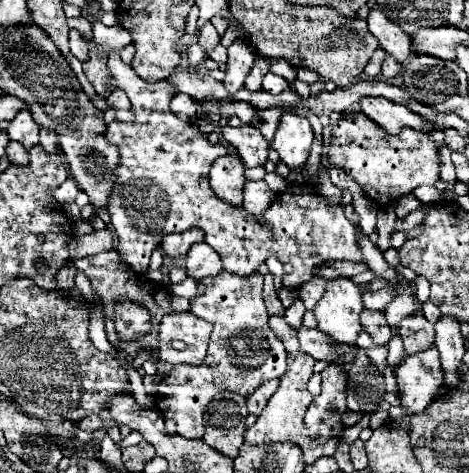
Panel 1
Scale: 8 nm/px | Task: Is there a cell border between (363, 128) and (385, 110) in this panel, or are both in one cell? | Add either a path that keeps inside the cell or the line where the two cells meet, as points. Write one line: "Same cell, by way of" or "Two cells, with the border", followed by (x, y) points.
Two cells, with the border (361, 112), (365, 113), (372, 121), (375, 121), (375, 124), (379, 125), (379, 128), (382, 128), (390, 135), (399, 135), (402, 129), (407, 128)

